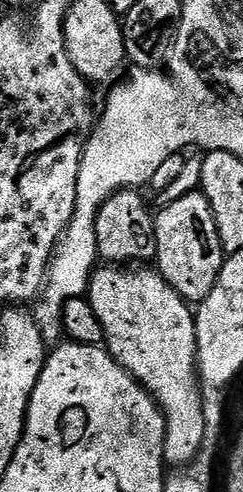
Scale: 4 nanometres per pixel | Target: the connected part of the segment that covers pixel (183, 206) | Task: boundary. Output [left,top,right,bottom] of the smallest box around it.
[155,192,227,304]

